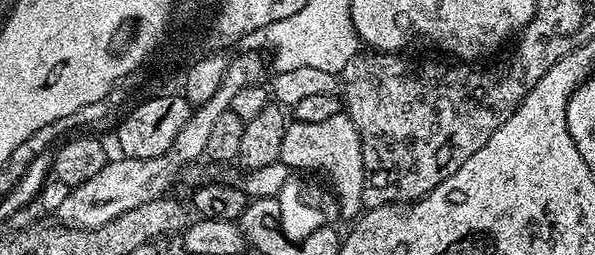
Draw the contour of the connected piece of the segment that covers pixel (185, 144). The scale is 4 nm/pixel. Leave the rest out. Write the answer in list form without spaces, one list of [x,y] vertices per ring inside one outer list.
[[[235,56],[231,61],[231,65],[227,67],[227,77],[221,82],[221,90],[217,90],[217,94],[213,94],[213,98],[209,98],[209,102],[198,105],[192,111],[191,117],[181,132],[177,134],[173,144],[169,146],[169,150],[165,150],[163,154],[159,154],[153,158],[133,158],[120,155],[119,160],[115,158],[108,159],[105,166],[101,166],[100,172],[93,178],[89,178],[89,182],[81,182],[81,186],[64,191],[61,206],[56,208],[53,216],[59,220],[58,223],[65,228],[88,228],[95,230],[101,226],[105,226],[109,222],[113,222],[113,218],[117,218],[121,214],[125,214],[125,210],[133,210],[137,206],[142,206],[145,202],[153,202],[157,198],[168,195],[177,181],[182,177],[184,168],[188,168],[191,164],[196,163],[207,151],[207,139],[209,138],[209,130],[213,127],[213,122],[217,122],[217,118],[221,118],[221,114],[230,109],[233,98],[237,94],[237,90],[245,90],[245,86],[253,86],[254,84],[263,84],[263,64],[265,68],[265,60],[259,56]]]

